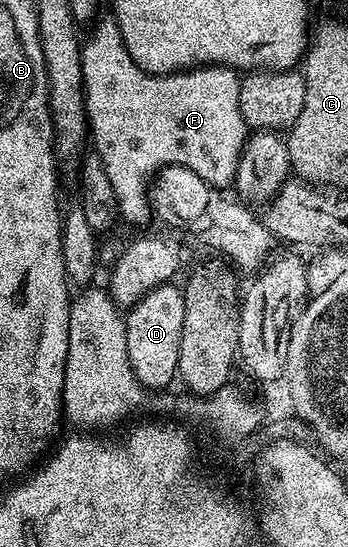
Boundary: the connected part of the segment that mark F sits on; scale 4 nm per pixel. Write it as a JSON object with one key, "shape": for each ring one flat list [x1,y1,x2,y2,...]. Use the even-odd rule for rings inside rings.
{"shape":[[113,17,101,19,93,24,90,36,85,36,81,44,83,91,88,135,92,141,94,138,93,148,104,161,108,181,112,181,119,216,130,223,142,223,151,218,151,180,166,166,186,166,211,185,233,184,248,138,246,118,240,113,239,72,221,65,199,65,173,71,171,75,153,75,132,61,117,21]]}

